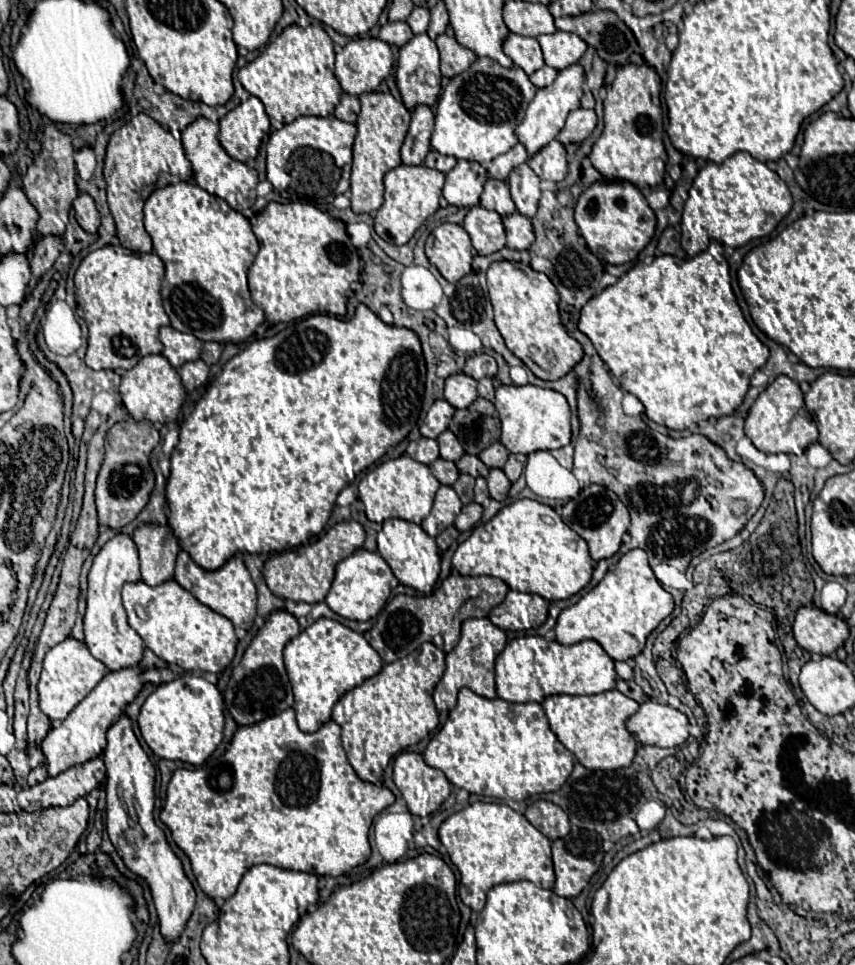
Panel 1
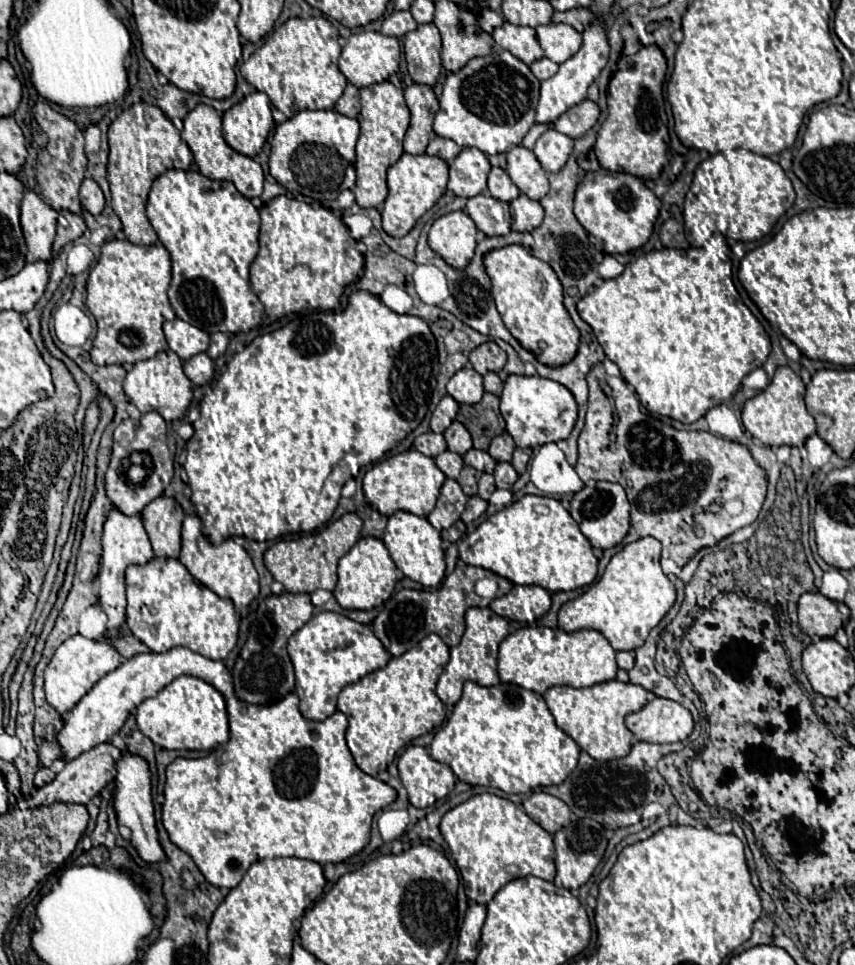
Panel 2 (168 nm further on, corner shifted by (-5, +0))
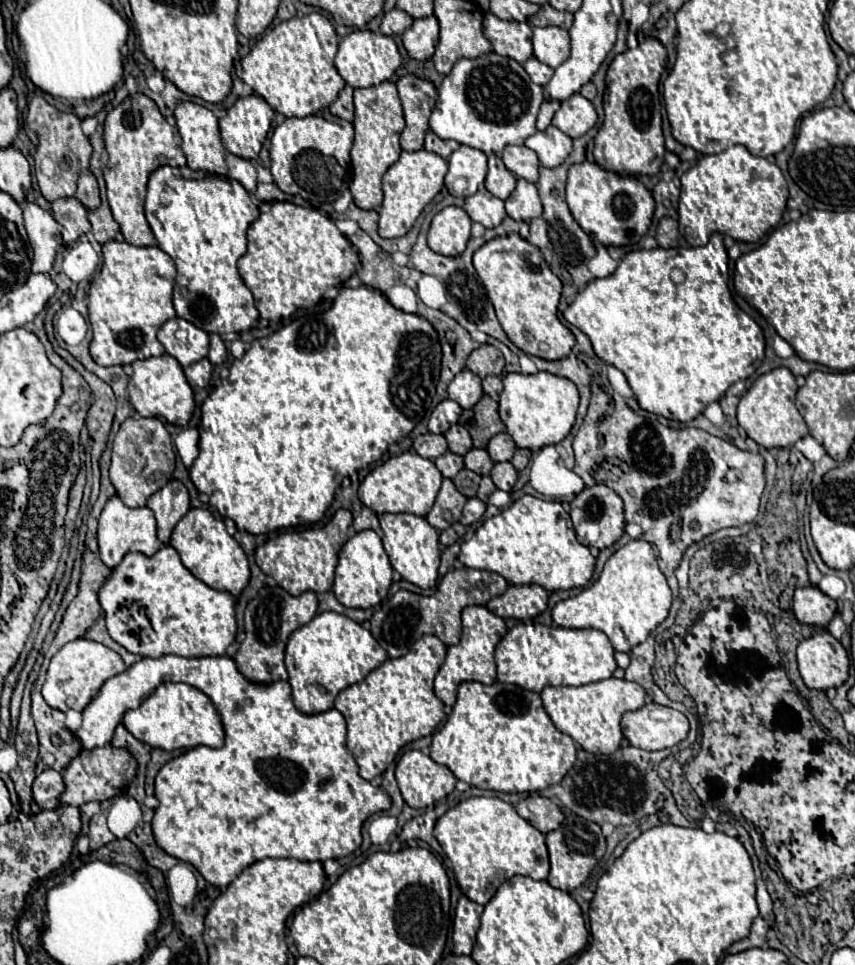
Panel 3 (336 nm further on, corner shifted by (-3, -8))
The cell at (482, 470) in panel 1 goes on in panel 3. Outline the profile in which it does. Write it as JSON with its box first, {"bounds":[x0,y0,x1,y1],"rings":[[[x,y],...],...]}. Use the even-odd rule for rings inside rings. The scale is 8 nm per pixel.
{"bounds":[463,448,495,476],"rings":[[[471,448],[471,450],[463,456],[463,462],[465,462],[465,468],[469,468],[469,470],[473,470],[475,474],[481,474],[481,476],[489,474],[491,468],[493,468],[493,464],[495,464],[495,462],[489,458],[489,454],[487,454],[485,448]]]}

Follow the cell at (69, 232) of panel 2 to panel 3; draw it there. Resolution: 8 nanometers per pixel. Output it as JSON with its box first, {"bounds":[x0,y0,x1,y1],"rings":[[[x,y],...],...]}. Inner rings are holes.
{"bounds":[51,198,91,236],"rings":[[[57,198],[57,202],[51,204],[55,220],[69,232],[75,232],[77,236],[83,236],[89,232],[91,224],[87,220],[87,208],[81,206],[77,198]]]}

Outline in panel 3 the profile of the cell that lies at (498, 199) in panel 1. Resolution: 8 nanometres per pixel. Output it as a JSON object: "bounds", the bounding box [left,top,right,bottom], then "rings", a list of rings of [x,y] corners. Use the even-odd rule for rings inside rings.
{"bounds":[485,154,517,200],"rings":[[[491,154],[489,156],[489,170],[487,170],[487,178],[485,178],[485,188],[493,196],[505,200],[515,190],[515,184],[517,184],[517,178],[505,168],[503,160],[497,154]]]}

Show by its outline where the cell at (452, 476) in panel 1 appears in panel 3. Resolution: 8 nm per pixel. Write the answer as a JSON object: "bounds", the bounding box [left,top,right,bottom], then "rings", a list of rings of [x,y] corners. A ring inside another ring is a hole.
{"bounds":[435,452,463,478],"rings":[[[445,452],[445,454],[441,454],[439,458],[435,458],[435,466],[439,468],[439,472],[441,472],[445,478],[455,478],[457,472],[463,468],[463,458],[461,458],[459,454]]]}

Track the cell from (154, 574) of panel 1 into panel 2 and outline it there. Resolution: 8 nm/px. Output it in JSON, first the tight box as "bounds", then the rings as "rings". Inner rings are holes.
{"bounds":[141,496,181,558],"rings":[[[167,496],[149,502],[141,512],[155,558],[177,558],[181,552],[181,506]]]}

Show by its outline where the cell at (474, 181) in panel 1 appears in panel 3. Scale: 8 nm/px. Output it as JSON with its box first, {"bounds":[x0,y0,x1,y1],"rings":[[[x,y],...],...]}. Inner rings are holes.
{"bounds":[445,146,487,198],"rings":[[[459,146],[449,156],[449,172],[445,176],[445,186],[449,194],[467,198],[477,192],[487,174],[487,156],[471,146]]]}

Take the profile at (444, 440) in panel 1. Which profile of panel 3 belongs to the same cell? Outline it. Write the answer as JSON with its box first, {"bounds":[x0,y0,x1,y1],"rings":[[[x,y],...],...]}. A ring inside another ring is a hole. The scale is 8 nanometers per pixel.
{"bounds":[445,424,471,456],"rings":[[[453,424],[447,432],[445,432],[445,438],[447,438],[447,444],[449,444],[449,450],[459,454],[459,456],[465,456],[469,450],[471,450],[471,436],[469,432],[461,426],[461,424]]]}

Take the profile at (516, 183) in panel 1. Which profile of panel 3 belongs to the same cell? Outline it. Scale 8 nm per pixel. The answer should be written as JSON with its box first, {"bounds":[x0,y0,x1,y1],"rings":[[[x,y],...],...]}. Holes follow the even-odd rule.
{"bounds":[501,146,539,182],"rings":[[[505,146],[501,152],[505,166],[517,176],[529,182],[537,182],[539,178],[539,158],[527,146]]]}

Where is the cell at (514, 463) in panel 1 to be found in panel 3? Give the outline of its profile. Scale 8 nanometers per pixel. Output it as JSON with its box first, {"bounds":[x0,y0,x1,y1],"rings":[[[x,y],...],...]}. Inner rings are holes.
{"bounds":[511,448,533,472],"rings":[[[517,448],[517,450],[515,450],[515,456],[511,458],[511,464],[515,466],[515,470],[517,470],[517,472],[521,472],[521,470],[527,466],[527,462],[531,460],[531,456],[533,456],[533,452],[531,452],[531,450]]]}

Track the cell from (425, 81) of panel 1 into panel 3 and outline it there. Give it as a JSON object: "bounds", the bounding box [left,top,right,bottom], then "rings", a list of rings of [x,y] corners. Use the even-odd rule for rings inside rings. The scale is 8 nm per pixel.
{"bounds":[401,16,439,60],"rings":[[[435,16],[415,18],[409,30],[405,30],[401,38],[411,58],[425,60],[435,52],[437,38],[439,38],[439,22]]]}

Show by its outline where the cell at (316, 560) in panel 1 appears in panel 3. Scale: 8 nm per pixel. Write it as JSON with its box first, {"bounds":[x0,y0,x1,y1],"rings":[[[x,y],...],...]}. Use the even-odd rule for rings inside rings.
{"bounds":[255,510,353,596],"rings":[[[337,510],[331,520],[321,528],[305,528],[305,530],[289,530],[281,532],[275,538],[269,538],[255,550],[257,566],[271,576],[281,588],[289,594],[299,596],[301,592],[313,590],[317,594],[329,592],[333,586],[333,572],[337,566],[337,552],[349,538],[349,526],[353,524],[353,516],[349,510]]]}

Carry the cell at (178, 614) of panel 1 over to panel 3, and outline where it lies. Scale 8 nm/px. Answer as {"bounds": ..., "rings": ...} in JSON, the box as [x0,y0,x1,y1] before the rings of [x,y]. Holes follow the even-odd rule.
{"bounds":[97,546,235,658],"rings":[[[163,546],[153,556],[129,552],[105,578],[105,586],[97,592],[105,626],[109,636],[125,646],[129,652],[149,658],[161,658],[165,654],[175,654],[183,658],[199,658],[199,656],[221,656],[227,646],[235,640],[235,598],[229,592],[215,590],[195,578],[181,562],[177,550],[173,546]]]}

